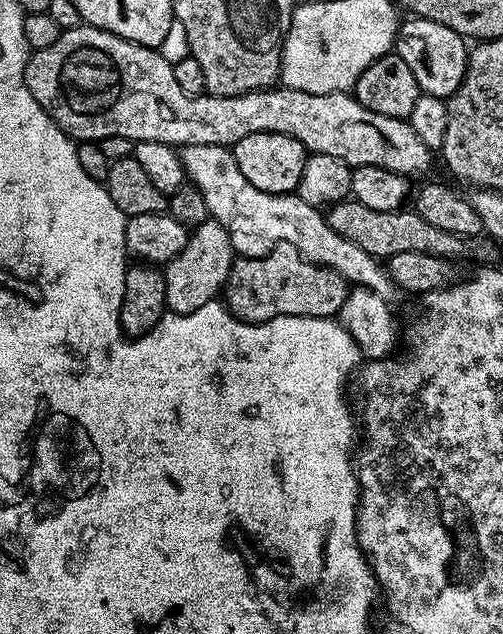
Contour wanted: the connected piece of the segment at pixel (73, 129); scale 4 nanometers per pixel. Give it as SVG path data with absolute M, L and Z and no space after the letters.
M77 26L61 31L53 45L31 53L24 80L30 94L34 94L52 121L77 142L99 142L117 135L135 142L229 147L242 142L242 138L250 138L250 134L277 132L302 142L309 153L330 154L330 158L338 158L353 168L382 166L382 170L394 170L409 178L422 175L431 166L434 156L433 149L422 142L408 120L378 114L359 104L355 95L348 92L306 94L302 90L273 86L241 96L191 96L178 86L174 66L159 50L123 40L104 28Z

